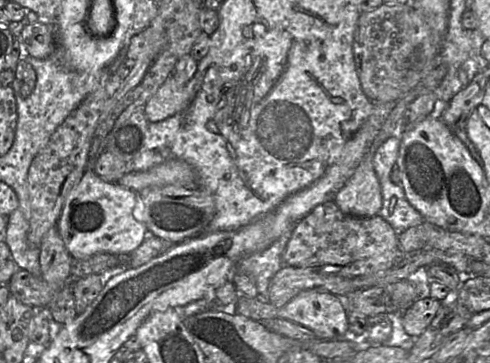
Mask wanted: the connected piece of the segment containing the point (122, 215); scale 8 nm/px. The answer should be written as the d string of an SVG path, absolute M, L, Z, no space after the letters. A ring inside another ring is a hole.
M85 169L78 184L68 193L56 228L72 258L97 253L130 255L150 234L138 209L138 193L117 182L104 181Z

